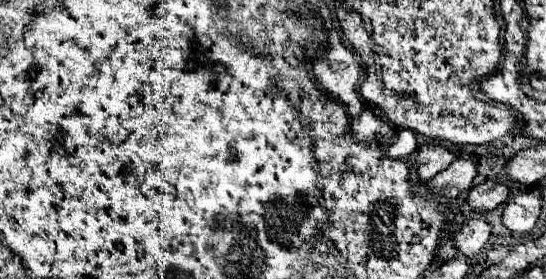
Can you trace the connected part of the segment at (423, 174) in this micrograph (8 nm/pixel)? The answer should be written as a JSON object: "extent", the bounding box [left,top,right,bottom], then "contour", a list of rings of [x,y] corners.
{"extent":[418,142,456,182],"contour":[[[434,142],[432,144],[422,144],[418,154],[420,154],[418,180],[422,180],[422,182],[434,178],[436,172],[442,172],[456,158],[450,150],[446,150],[440,144],[434,144]]]}

